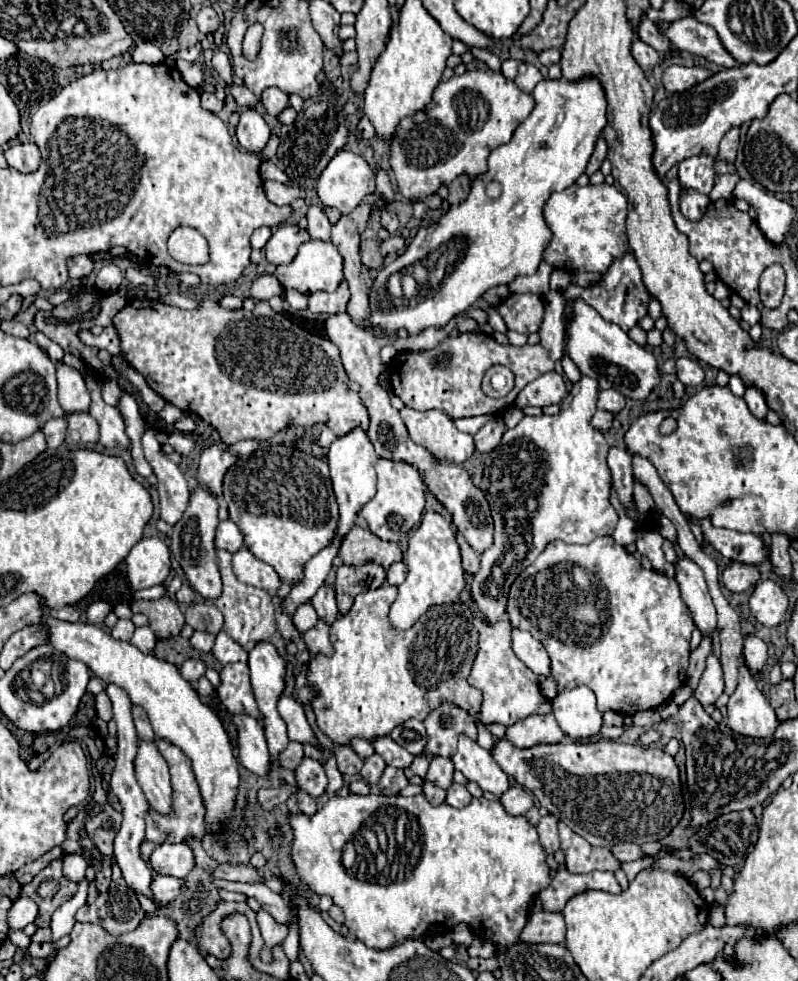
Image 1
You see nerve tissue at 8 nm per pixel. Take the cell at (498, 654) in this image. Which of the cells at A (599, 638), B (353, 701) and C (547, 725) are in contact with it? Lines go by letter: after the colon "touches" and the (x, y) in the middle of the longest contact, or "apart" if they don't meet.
A: touches (509, 619)
B: touches (473, 685)
C: touches (528, 716)

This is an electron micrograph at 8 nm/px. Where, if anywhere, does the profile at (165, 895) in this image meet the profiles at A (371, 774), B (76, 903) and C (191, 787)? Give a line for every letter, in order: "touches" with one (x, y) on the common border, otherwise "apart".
A: apart
B: apart
C: apart

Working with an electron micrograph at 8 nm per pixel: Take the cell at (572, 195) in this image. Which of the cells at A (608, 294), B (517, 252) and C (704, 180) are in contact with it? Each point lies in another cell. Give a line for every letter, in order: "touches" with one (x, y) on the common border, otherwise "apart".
A: touches (615, 260)
B: touches (545, 219)
C: apart

